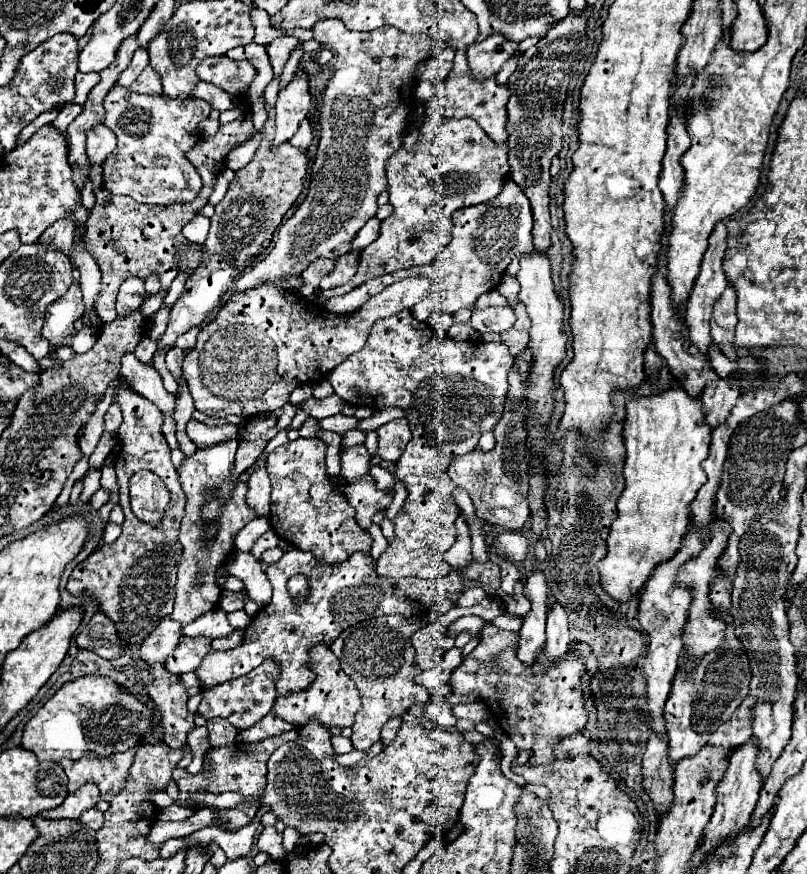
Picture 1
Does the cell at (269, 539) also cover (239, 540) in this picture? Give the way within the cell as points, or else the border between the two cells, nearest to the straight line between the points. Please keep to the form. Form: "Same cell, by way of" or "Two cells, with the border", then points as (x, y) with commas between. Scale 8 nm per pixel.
Two cells, with the border (250, 552), (255, 542), (271, 528)

